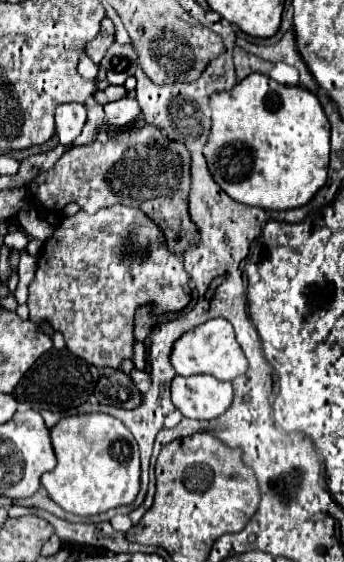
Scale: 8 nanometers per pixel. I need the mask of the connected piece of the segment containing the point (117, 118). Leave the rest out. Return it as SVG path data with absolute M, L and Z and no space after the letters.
M122 98L116 102L108 102L104 104L104 112L106 112L106 122L112 126L126 126L130 122L134 122L140 116L140 106L134 98Z

